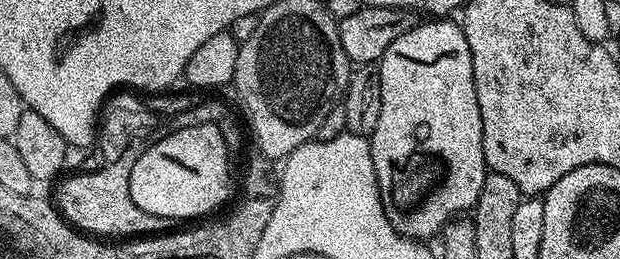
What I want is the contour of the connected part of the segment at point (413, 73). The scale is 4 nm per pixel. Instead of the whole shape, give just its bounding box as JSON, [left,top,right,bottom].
[371,17,487,241]

